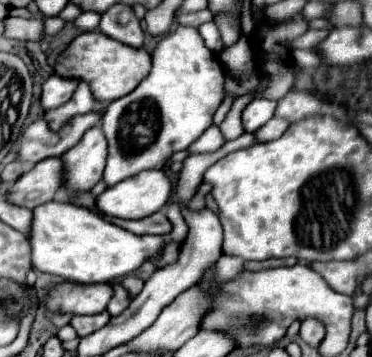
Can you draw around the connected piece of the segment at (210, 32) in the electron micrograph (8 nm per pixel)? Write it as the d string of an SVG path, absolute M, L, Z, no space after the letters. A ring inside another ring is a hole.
M206 22L206 24L198 26L198 32L204 38L204 44L206 44L208 50L212 50L214 54L220 54L222 52L220 50L220 44L222 44L220 42L220 30L218 30L218 26L214 22Z

